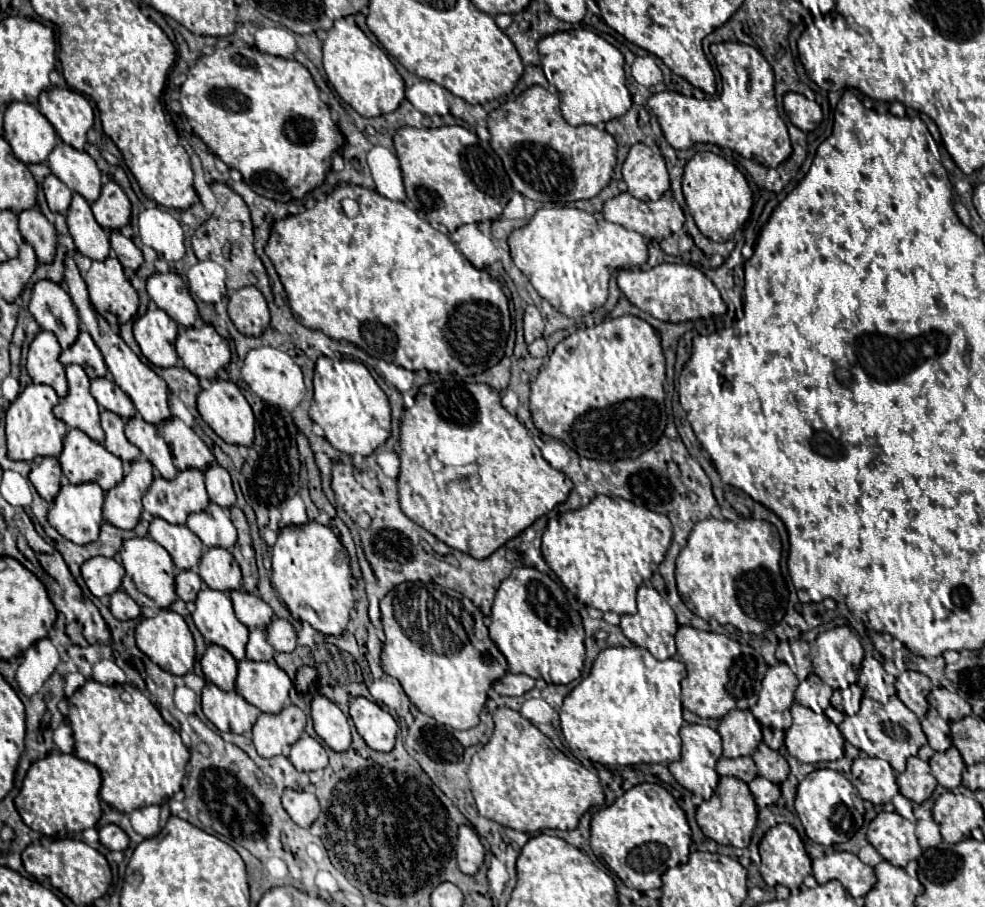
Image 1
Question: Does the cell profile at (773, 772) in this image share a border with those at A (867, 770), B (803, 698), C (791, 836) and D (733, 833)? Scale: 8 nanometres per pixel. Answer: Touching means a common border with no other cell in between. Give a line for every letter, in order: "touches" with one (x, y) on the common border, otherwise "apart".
A: apart
B: apart
C: apart
D: apart

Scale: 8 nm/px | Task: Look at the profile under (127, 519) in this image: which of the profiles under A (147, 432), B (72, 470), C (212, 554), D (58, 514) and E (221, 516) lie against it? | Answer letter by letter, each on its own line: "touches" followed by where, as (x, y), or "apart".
A: touches (150, 463)
B: touches (117, 483)
C: apart
D: touches (102, 506)
E: apart

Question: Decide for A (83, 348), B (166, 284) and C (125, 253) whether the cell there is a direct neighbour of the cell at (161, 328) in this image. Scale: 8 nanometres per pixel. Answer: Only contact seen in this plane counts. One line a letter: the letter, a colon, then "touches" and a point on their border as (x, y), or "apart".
A: apart
B: touches (168, 315)
C: apart

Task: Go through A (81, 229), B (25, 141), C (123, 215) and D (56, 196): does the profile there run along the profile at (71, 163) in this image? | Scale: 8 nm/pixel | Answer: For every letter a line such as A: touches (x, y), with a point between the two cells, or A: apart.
A: touches (82, 196)
B: touches (52, 150)
C: touches (100, 192)
D: touches (62, 181)

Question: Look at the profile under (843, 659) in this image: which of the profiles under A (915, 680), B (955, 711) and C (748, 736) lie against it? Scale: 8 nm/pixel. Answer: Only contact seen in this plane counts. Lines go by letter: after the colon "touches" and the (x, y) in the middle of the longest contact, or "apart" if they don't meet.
A: apart
B: apart
C: apart

